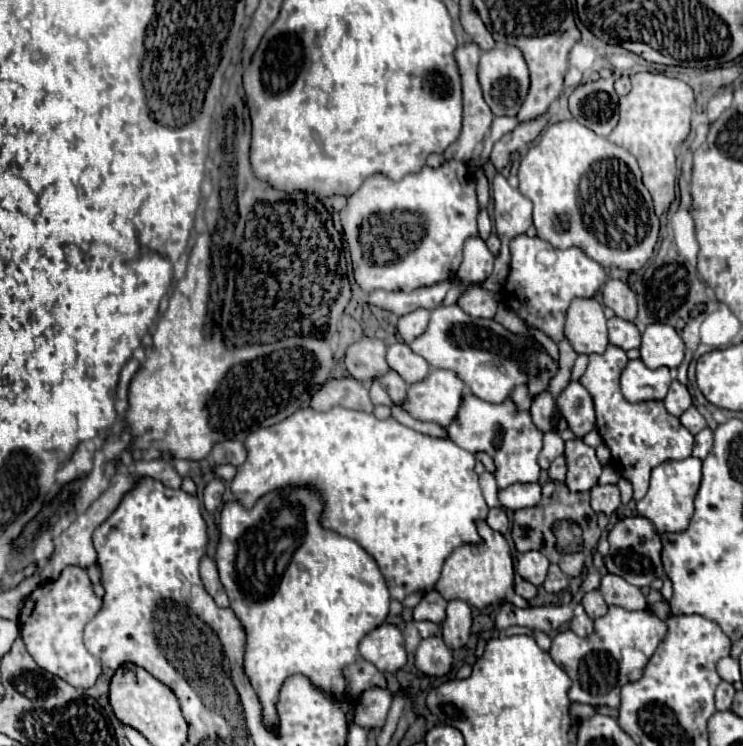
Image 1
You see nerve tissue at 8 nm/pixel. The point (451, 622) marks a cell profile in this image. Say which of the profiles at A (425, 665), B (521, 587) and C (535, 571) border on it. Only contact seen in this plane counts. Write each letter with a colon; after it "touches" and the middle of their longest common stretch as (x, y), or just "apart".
A: touches (446, 644)
B: apart
C: apart

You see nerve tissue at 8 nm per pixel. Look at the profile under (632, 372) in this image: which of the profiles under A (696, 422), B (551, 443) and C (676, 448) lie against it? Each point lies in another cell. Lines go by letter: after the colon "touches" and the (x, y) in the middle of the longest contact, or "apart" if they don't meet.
A: apart
B: apart
C: touches (625, 397)

